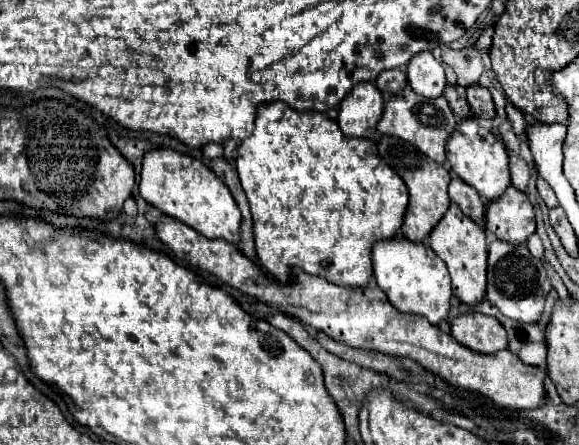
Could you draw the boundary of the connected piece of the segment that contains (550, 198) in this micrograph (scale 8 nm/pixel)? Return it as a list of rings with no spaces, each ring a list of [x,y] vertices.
[[[541,178],[537,180],[537,190],[539,190],[539,196],[543,198],[543,202],[547,204],[547,208],[557,208],[559,206],[555,192],[551,190],[551,186],[545,180],[541,180]]]

